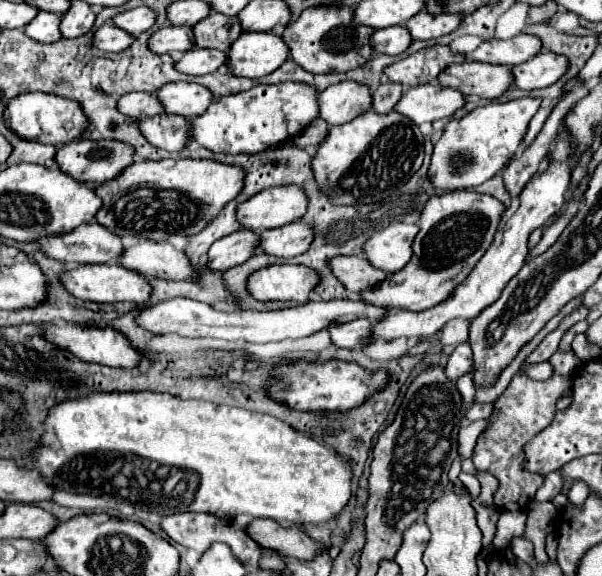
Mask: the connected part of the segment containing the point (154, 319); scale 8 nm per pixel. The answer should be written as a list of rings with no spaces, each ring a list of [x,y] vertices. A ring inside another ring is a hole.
[[[172,298],[168,302],[158,302],[154,306],[142,308],[136,314],[136,324],[146,328],[152,334],[180,334],[188,338],[222,338],[222,340],[246,340],[246,342],[278,342],[284,338],[304,338],[324,330],[328,324],[344,324],[358,318],[368,318],[376,322],[386,314],[384,308],[370,306],[362,300],[328,300],[328,302],[306,302],[302,306],[292,306],[274,312],[258,312],[258,310],[232,310],[232,312],[218,312],[212,310],[204,302],[196,302],[190,298]]]

